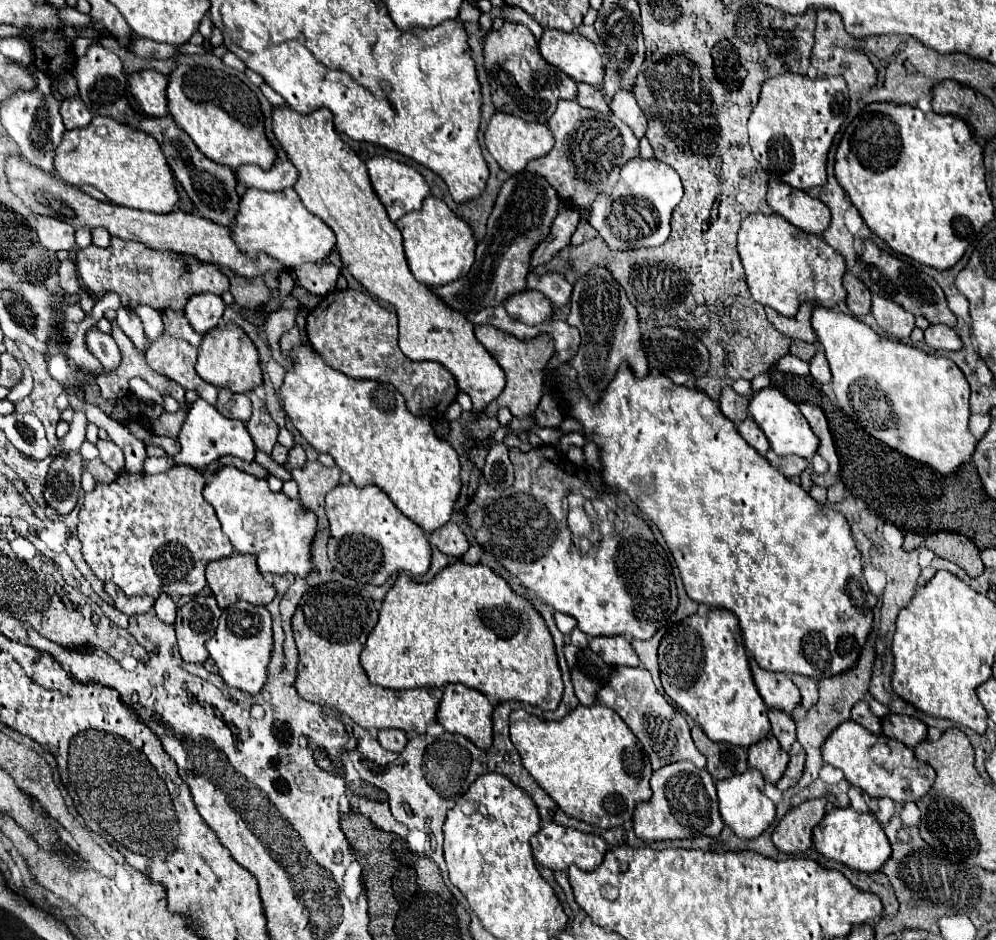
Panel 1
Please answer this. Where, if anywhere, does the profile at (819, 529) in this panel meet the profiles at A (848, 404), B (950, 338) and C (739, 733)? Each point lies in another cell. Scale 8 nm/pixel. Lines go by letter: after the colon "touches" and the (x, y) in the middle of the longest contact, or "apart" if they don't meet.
A: apart
B: apart
C: touches (737, 626)

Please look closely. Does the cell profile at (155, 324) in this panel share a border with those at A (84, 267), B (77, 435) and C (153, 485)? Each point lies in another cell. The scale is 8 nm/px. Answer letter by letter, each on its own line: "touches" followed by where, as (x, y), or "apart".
A: touches (150, 307)
B: apart
C: apart

